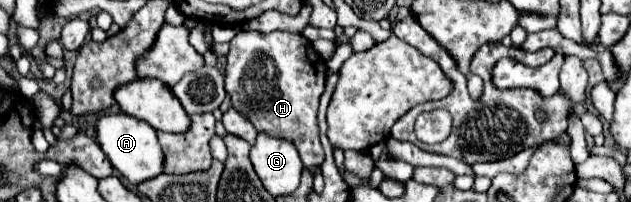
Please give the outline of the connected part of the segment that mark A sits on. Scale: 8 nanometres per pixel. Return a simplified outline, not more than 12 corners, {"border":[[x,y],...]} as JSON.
{"border":[[121,111],[95,121],[111,165],[137,185],[163,173],[149,123]]}

